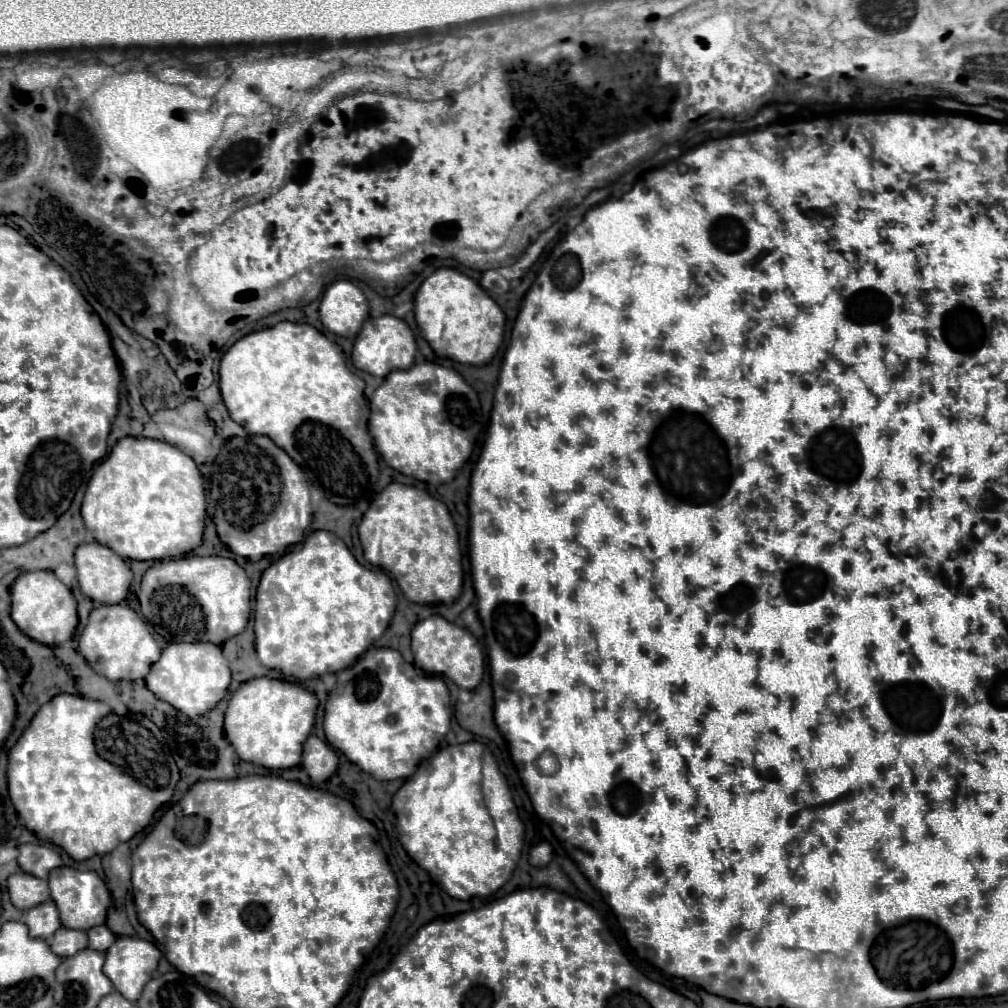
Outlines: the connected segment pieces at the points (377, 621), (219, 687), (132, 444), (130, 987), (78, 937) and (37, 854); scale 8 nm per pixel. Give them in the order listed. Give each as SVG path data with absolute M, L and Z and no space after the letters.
M313 531L303 547L299 551L291 551L287 555L283 555L281 559L277 559L271 567L267 567L261 575L259 587L257 587L257 595L255 595L255 649L257 655L261 655L261 663L269 669L279 669L289 677L295 677L299 681L311 679L311 677L321 677L325 673L337 673L341 669L347 669L351 663L355 663L355 659L359 659L359 655L363 655L367 651L367 647L379 639L383 635L383 631L387 629L393 613L395 613L395 589L391 585L391 579L383 573L383 571L371 571L367 567L363 567L361 563L357 563L357 559L351 555L351 551L347 549L347 545L331 531Z
M171 643L163 649L161 659L151 667L145 679L147 687L161 699L195 719L215 709L215 705L225 697L231 683L231 669L221 653L219 645L213 643Z
M123 437L95 469L81 507L87 529L123 559L165 559L201 545L205 489L195 461L181 449L155 439Z
M119 937L105 953L103 973L113 981L115 989L131 1001L137 1001L145 983L157 969L161 951L139 937Z
M61 927L49 939L49 945L59 957L71 957L71 955L77 955L79 951L83 951L83 947L87 947L87 933Z
M25 843L19 847L19 867L39 879L47 879L49 871L61 867L61 857L53 847Z

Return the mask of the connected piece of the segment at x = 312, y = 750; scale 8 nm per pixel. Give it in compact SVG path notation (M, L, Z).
M311 735L303 745L301 765L315 783L321 783L321 781L327 781L335 773L337 755L325 741Z

